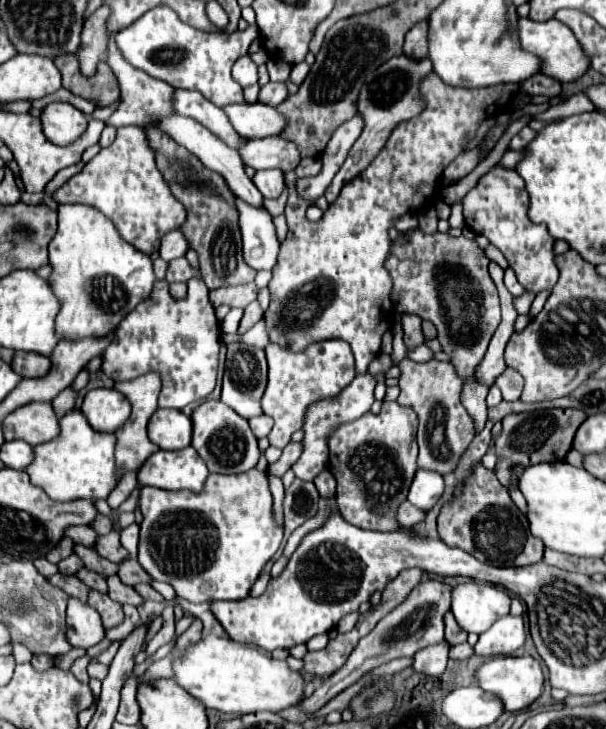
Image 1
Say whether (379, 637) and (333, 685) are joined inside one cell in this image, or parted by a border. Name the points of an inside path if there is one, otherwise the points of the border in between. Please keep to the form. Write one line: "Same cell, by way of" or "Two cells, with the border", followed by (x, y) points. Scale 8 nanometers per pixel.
Same cell, by way of (355, 661)

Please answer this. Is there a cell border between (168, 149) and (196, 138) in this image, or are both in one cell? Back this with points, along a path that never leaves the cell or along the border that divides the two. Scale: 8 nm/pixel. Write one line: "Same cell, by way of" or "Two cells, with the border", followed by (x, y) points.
Two cells, with the border (157, 127), (161, 128), (162, 132), (169, 134), (170, 138), (184, 146), (186, 150), (195, 154), (206, 168), (221, 174), (228, 183)

